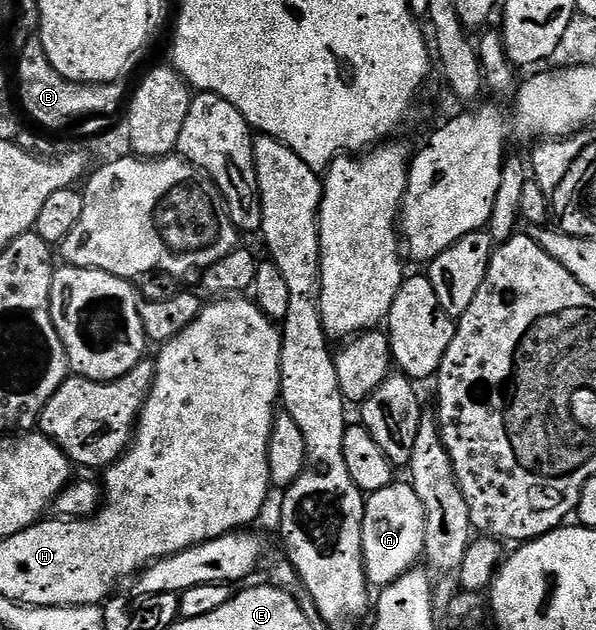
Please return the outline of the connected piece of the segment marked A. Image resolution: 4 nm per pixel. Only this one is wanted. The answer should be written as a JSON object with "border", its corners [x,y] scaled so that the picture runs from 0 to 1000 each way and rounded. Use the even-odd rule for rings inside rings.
{"border":[[[661,765],[643,778],[617,783],[609,816],[609,886],[612,887],[612,910],[621,929],[628,935],[648,933],[659,927],[676,911],[701,900],[703,890],[713,879],[713,811],[710,797],[703,797],[703,784],[696,784],[691,767]]]}

